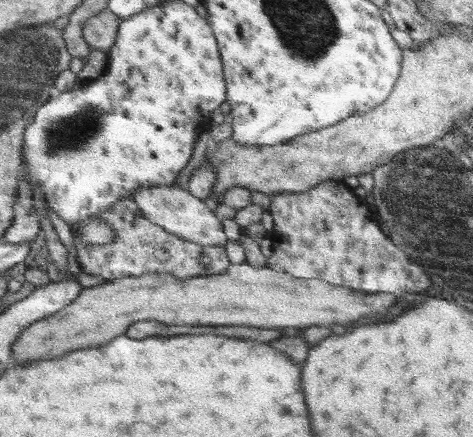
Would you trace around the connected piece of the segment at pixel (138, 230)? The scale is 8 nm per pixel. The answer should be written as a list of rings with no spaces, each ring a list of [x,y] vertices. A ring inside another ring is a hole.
[[[134,198],[122,199],[116,205],[110,206],[109,210],[96,216],[113,224],[113,228],[117,231],[117,240],[114,243],[106,245],[87,244],[79,236],[79,227],[81,227],[82,221],[76,222],[72,228],[83,271],[92,275],[102,275],[107,282],[118,281],[131,275],[140,277],[152,273],[171,273],[178,279],[193,278],[196,275],[218,275],[224,273],[232,265],[228,253],[225,251],[225,246],[201,245],[166,231],[165,227],[154,223],[145,215]],[[200,255],[208,257],[209,266],[202,266],[198,263]]]

